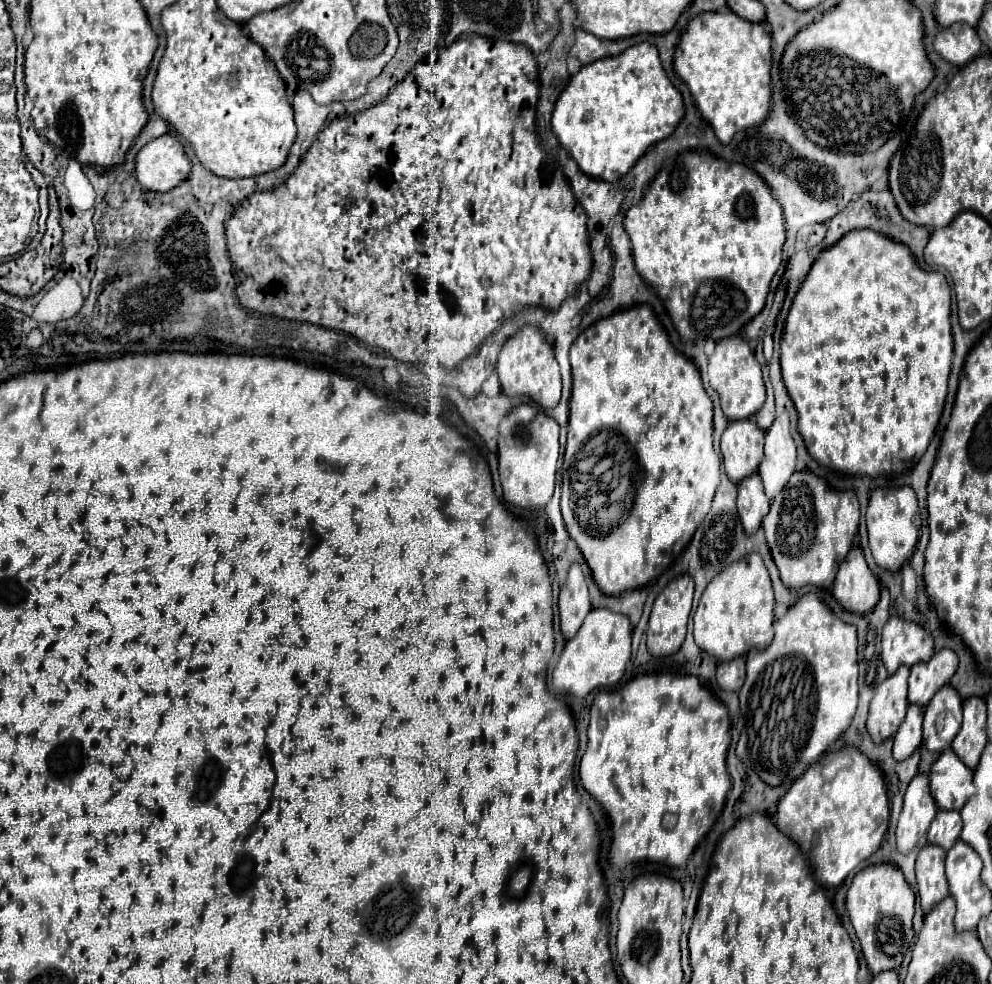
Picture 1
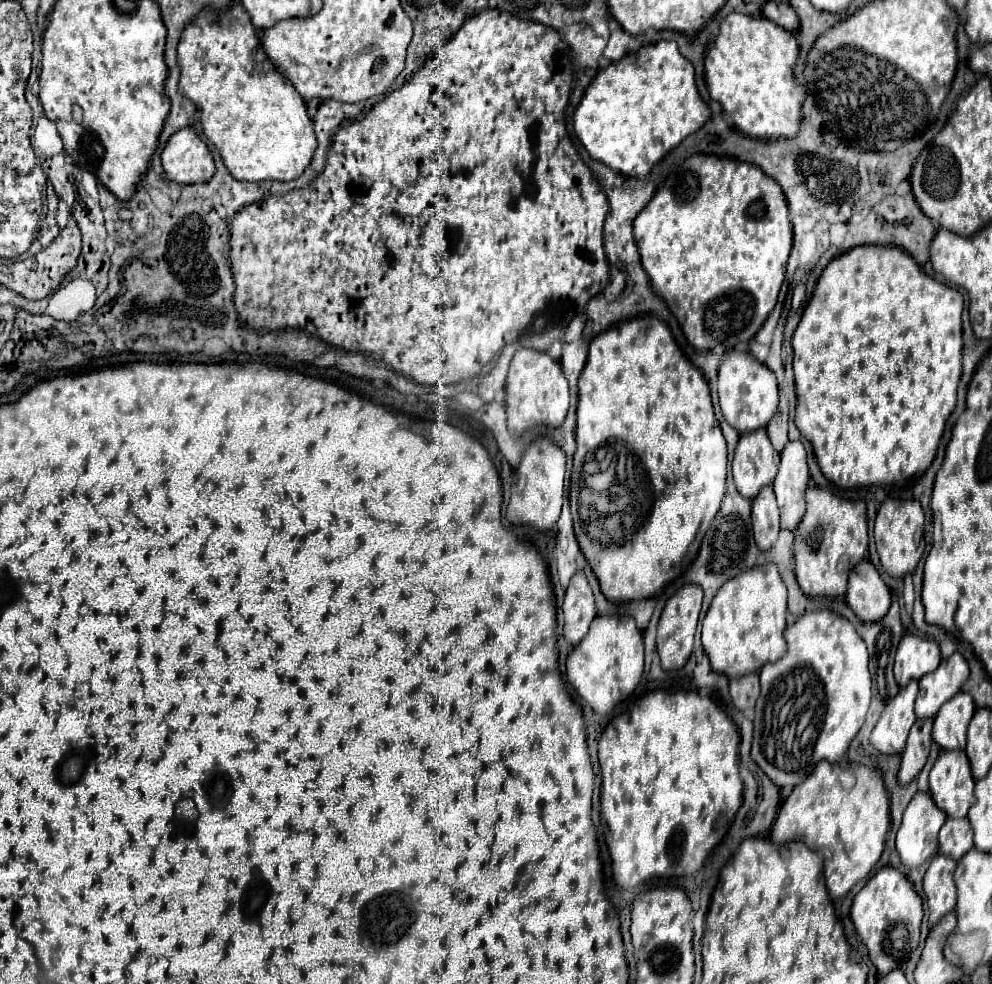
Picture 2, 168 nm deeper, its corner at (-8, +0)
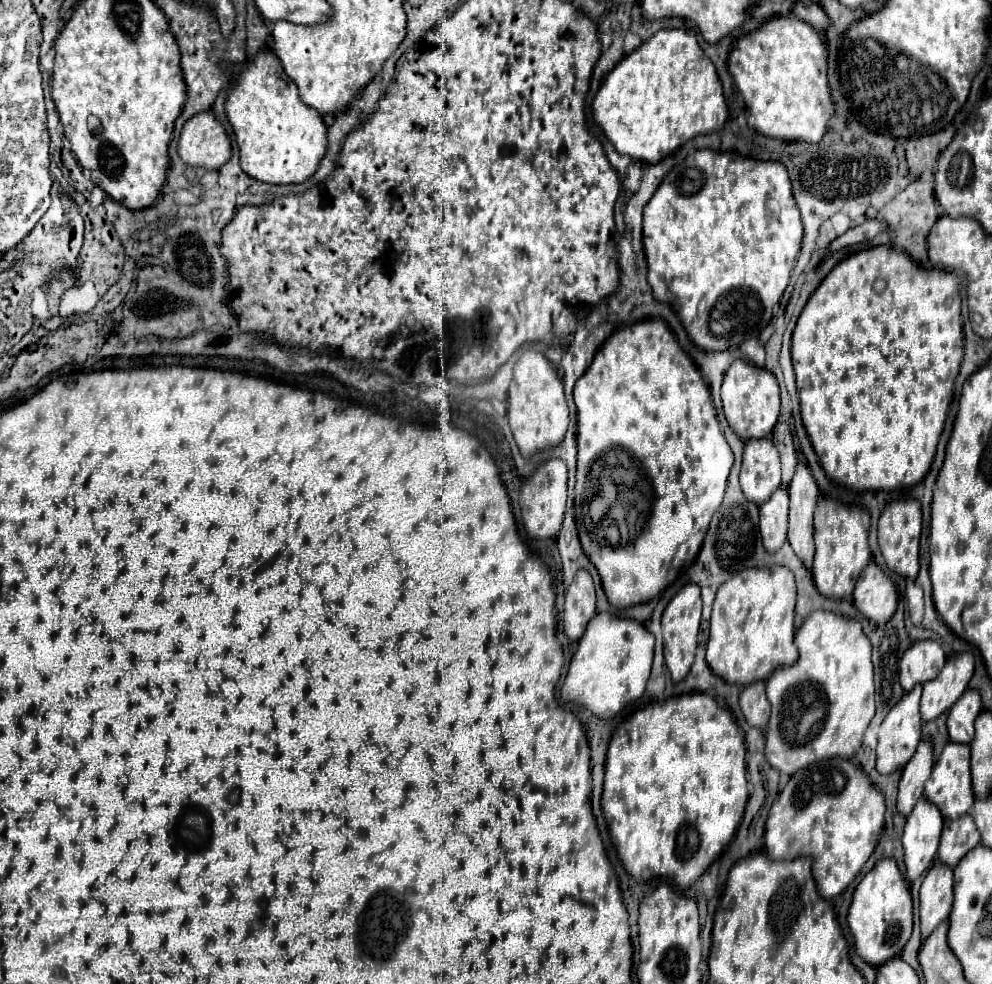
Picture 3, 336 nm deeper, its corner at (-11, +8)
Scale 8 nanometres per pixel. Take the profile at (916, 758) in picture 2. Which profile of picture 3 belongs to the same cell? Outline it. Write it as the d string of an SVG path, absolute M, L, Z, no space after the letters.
M923 737L901 773L897 797L897 809L901 815L909 815L917 799L923 795L923 785L931 773L931 767L933 767L933 743L929 737Z

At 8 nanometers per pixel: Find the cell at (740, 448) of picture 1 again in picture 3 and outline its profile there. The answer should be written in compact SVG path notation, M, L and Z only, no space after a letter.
M771 435L745 441L739 481L745 497L757 505L781 485L781 461Z

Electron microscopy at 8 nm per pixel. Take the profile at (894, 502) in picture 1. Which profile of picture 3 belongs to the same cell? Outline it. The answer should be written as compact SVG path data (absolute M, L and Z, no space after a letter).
M917 499L891 501L879 517L879 547L891 571L915 579L919 573L919 537L921 537L921 503Z

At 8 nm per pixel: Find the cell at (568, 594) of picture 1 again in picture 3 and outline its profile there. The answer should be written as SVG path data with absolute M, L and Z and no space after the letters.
M581 569L565 593L565 609L563 609L565 635L571 641L577 641L593 615L595 615L593 581L591 575L585 569Z

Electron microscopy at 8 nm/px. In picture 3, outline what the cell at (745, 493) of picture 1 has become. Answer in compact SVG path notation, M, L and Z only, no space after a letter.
M783 485L759 505L759 531L769 553L775 553L787 539L787 509L789 497Z

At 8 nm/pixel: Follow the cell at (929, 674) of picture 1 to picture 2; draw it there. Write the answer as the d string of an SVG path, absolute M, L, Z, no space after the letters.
M960 653L944 659L940 667L928 677L920 679L920 691L916 699L916 717L918 719L934 719L940 707L952 699L968 679L968 663Z

